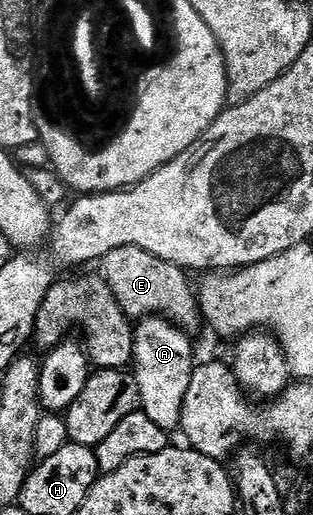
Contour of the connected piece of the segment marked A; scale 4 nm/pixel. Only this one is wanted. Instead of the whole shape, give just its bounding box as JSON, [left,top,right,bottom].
[133,317,197,430]

